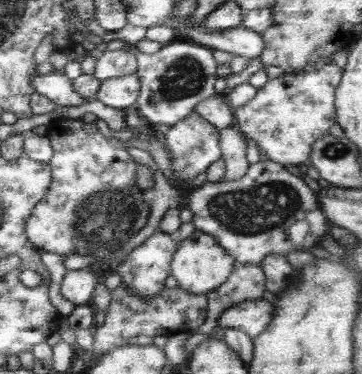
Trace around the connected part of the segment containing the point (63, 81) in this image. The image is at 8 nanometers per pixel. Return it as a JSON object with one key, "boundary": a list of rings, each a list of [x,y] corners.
{"boundary":[[[59,70],[45,75],[35,74],[32,84],[37,93],[46,96],[58,108],[83,105],[83,101],[85,101],[85,97],[75,91],[72,79]]]}

